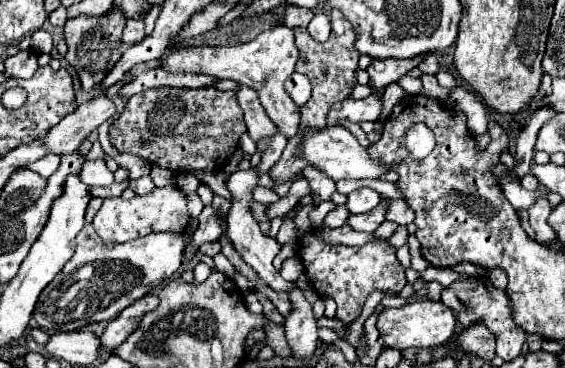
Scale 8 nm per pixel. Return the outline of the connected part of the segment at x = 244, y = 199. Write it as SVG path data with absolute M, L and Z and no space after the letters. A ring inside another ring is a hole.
M281 133L273 135L273 141L271 141L269 149L261 155L259 165L251 167L251 169L247 169L247 171L235 171L235 173L231 173L231 175L227 177L227 181L225 181L225 185L227 185L229 193L231 193L231 211L229 211L229 217L227 217L227 225L229 225L227 237L229 237L229 241L233 243L233 247L237 249L237 253L243 257L243 261L249 263L249 265L257 271L257 275L259 275L267 285L271 285L275 291L287 291L287 287L291 287L291 283L285 281L285 279L277 273L277 269L273 267L273 263L271 263L273 257L279 253L281 245L279 245L273 237L265 237L265 235L261 233L259 221L253 217L251 205L253 205L253 189L255 189L257 183L259 183L259 175L261 175L261 173L267 173L267 171L277 163L277 159L281 157L281 153L283 153L283 149L285 149L285 143L287 143L287 137L283 137Z

